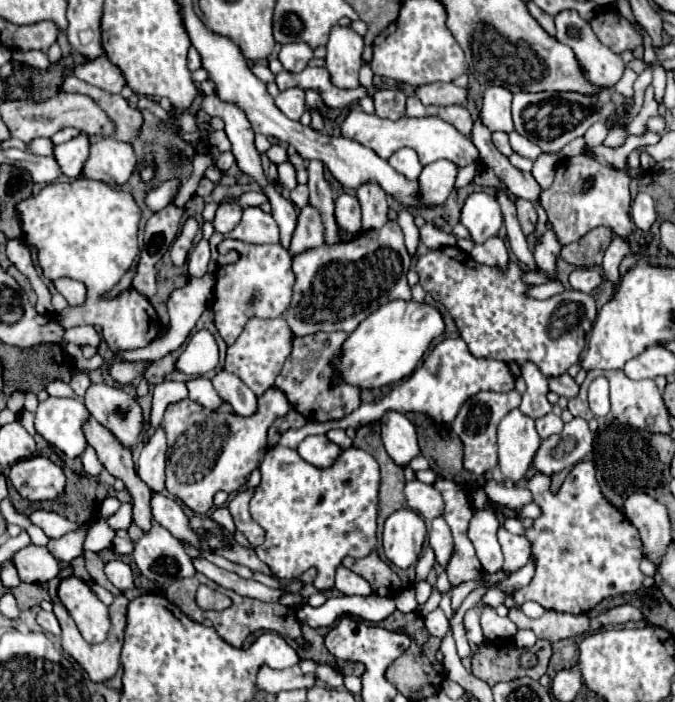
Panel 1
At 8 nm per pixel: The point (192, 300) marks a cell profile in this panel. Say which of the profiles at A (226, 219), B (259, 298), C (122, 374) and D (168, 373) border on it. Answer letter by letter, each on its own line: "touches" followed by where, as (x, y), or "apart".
A: apart
B: touches (213, 290)
C: touches (134, 361)
D: touches (165, 354)

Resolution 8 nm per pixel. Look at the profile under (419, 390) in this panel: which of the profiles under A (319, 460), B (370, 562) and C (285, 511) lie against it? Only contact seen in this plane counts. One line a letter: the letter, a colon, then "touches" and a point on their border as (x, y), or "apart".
A: touches (307, 436)
B: apart
C: touches (287, 446)

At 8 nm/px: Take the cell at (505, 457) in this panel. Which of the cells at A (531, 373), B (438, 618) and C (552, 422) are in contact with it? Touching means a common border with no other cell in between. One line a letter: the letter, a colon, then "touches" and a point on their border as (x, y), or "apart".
A: touches (526, 414)
B: apart
C: touches (537, 430)

